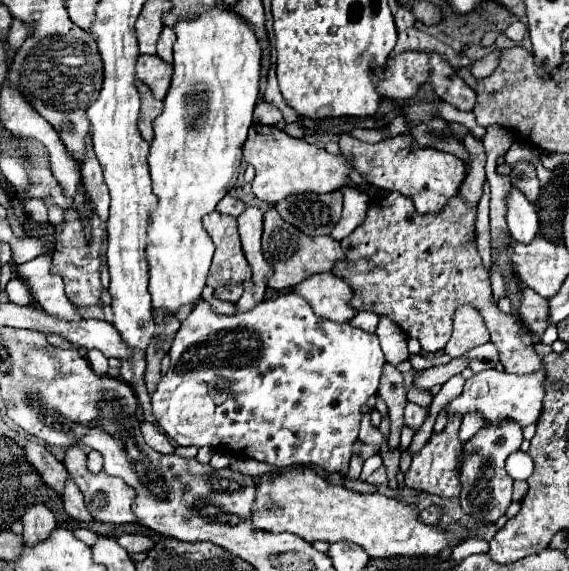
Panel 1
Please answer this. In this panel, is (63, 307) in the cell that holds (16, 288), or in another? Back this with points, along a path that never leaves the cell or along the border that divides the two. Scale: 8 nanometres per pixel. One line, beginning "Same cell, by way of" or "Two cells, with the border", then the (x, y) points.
Two cells, with the border (16, 274), (20, 278), (26, 280), (28, 286), (30, 287), (30, 290), (32, 291), (32, 296), (34, 297), (36, 304)

